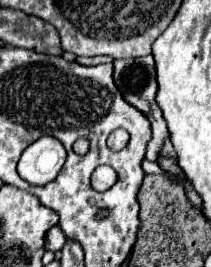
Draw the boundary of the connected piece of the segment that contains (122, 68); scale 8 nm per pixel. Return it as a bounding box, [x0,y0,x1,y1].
[113,56,169,162]

